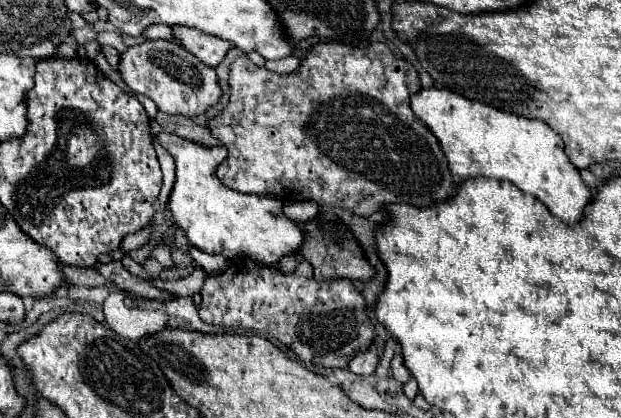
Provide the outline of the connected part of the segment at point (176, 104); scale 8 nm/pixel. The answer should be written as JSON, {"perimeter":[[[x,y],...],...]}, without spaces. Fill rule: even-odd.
{"perimeter":[[[164,39],[128,47],[128,51],[120,55],[118,73],[134,93],[150,97],[164,113],[196,117],[202,115],[210,105],[214,105],[222,95],[214,69],[194,59],[194,55],[178,47],[178,43]]]}

